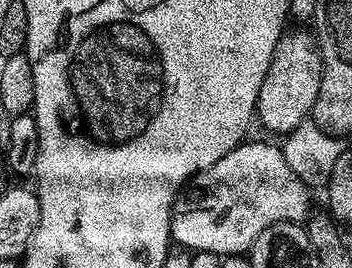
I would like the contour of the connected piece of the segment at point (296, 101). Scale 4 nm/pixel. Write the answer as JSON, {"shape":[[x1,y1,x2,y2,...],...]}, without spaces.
{"shape":[[289,30,285,33,274,49,266,81,262,81,262,89,258,93,256,102,258,123,279,137,284,137,294,130,303,119,311,116,314,101,318,101,320,76,323,73,324,63,320,60,320,48,315,34,311,30]]}

